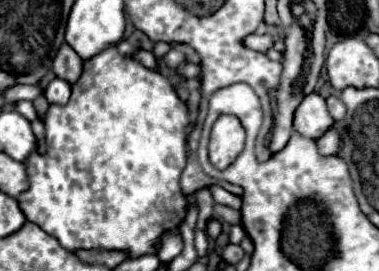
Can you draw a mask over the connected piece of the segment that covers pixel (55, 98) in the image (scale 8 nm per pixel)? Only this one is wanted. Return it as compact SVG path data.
M51 80L49 86L43 90L45 92L45 98L49 104L67 104L69 100L69 92L71 92L71 84L65 82L65 80Z

